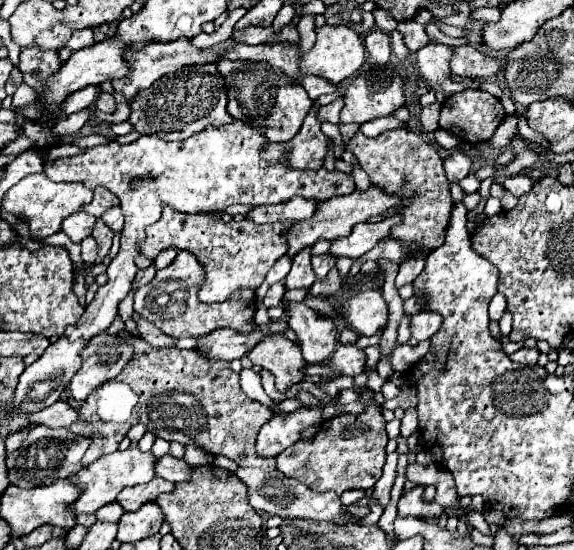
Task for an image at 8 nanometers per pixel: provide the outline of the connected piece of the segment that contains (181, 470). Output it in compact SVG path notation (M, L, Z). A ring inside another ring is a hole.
M169 454L157 458L155 462L155 476L161 476L171 482L181 482L189 480L189 464L185 460L177 460Z

